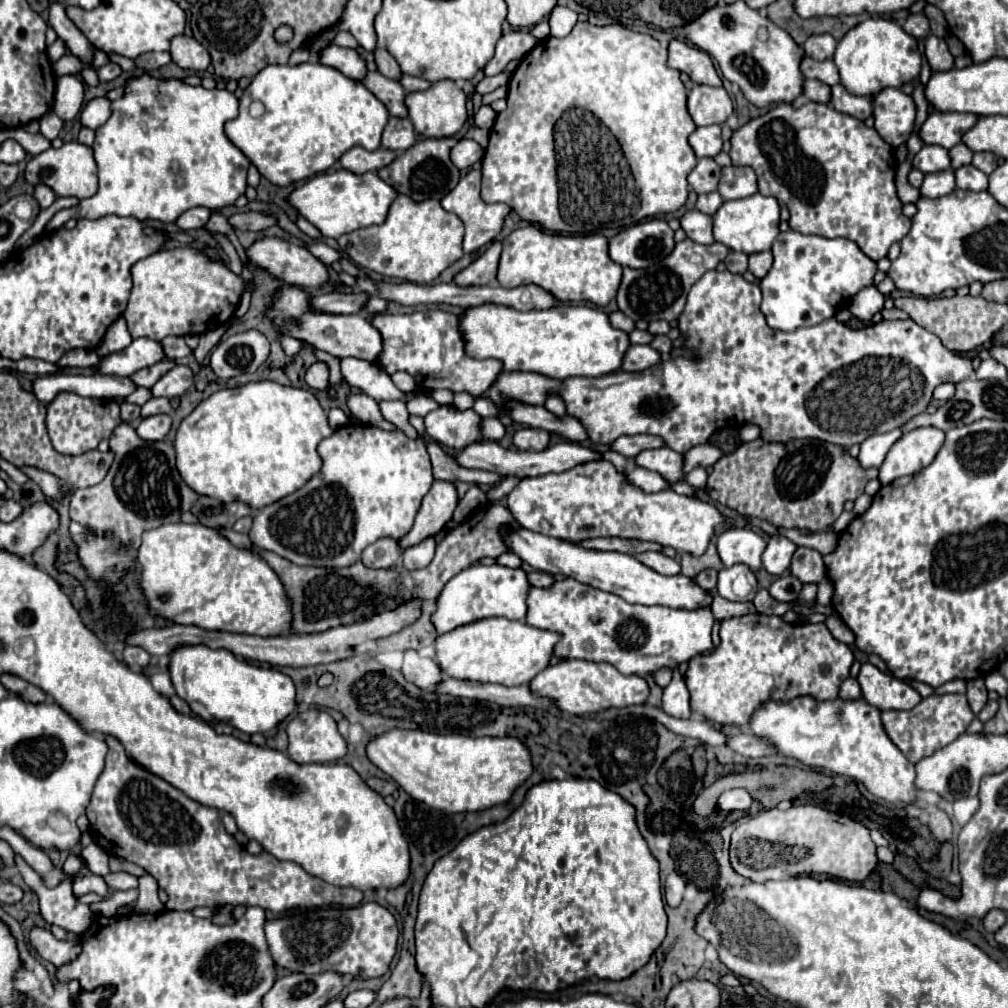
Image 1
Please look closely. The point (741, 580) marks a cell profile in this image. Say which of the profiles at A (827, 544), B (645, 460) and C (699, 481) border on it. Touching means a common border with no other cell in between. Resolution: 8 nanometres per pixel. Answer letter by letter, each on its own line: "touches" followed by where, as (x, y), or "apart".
A: apart
B: apart
C: apart

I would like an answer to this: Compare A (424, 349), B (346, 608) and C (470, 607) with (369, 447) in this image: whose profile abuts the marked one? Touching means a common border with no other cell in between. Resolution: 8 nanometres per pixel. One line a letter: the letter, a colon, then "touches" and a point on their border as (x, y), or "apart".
A: apart
B: touches (304, 565)
C: apart

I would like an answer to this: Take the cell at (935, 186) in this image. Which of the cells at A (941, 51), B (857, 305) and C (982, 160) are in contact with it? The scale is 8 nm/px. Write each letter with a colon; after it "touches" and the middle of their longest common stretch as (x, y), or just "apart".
A: apart
B: apart
C: apart

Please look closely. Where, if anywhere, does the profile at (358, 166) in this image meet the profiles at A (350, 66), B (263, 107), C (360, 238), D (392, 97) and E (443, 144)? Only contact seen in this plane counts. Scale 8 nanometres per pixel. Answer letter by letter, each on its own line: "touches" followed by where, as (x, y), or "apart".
A: apart
B: touches (353, 147)
C: apart
D: apart
E: touches (388, 164)

